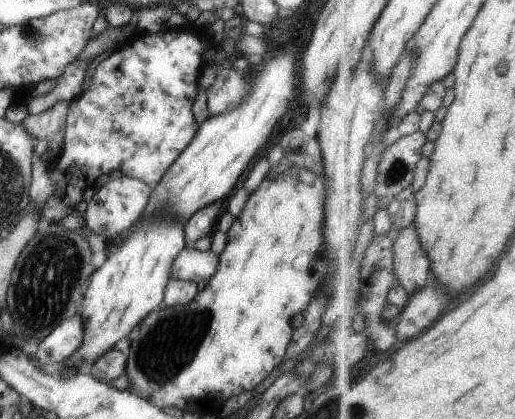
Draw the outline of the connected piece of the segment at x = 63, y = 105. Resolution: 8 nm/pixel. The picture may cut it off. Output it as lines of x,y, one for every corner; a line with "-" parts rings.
67,100
58,101
43,113
37,115
27,114
27,117
22,121
23,127
26,127
34,138
49,140
47,150
52,153
50,159
61,153
70,103

